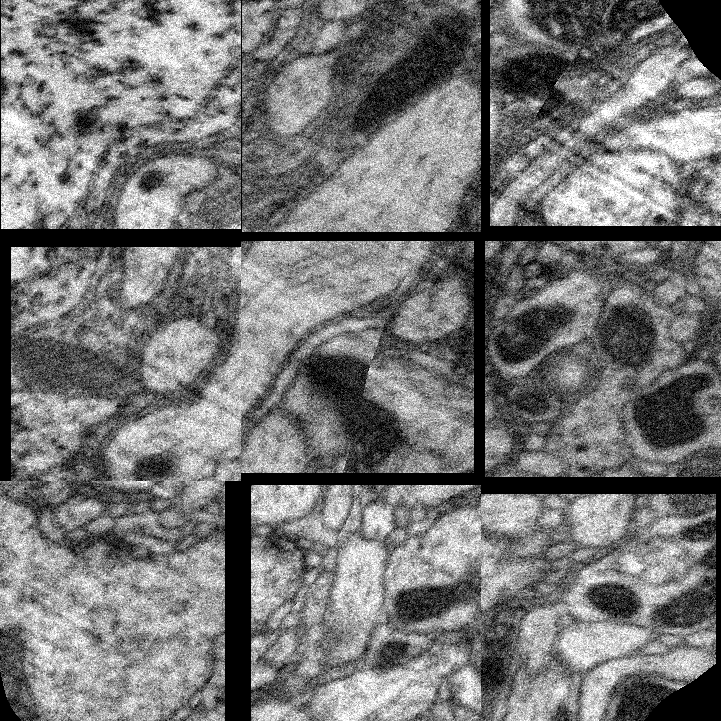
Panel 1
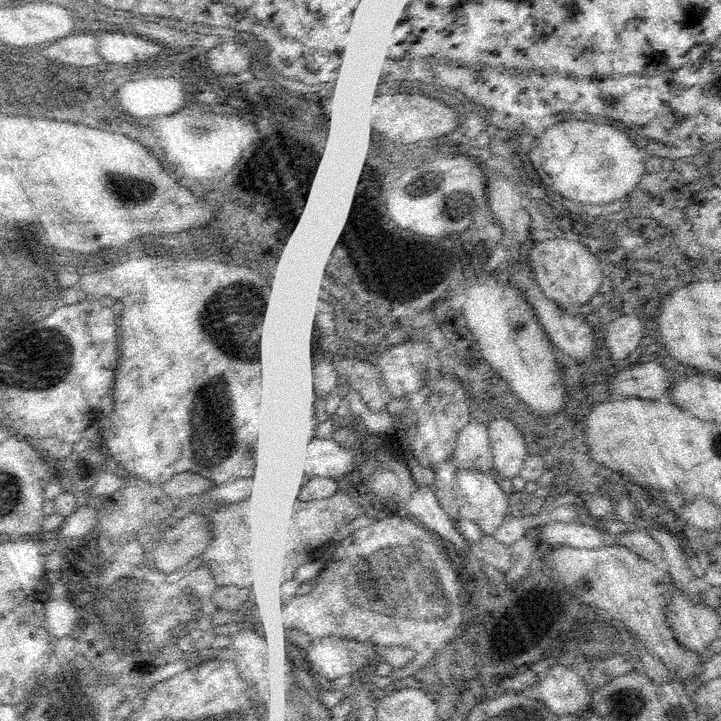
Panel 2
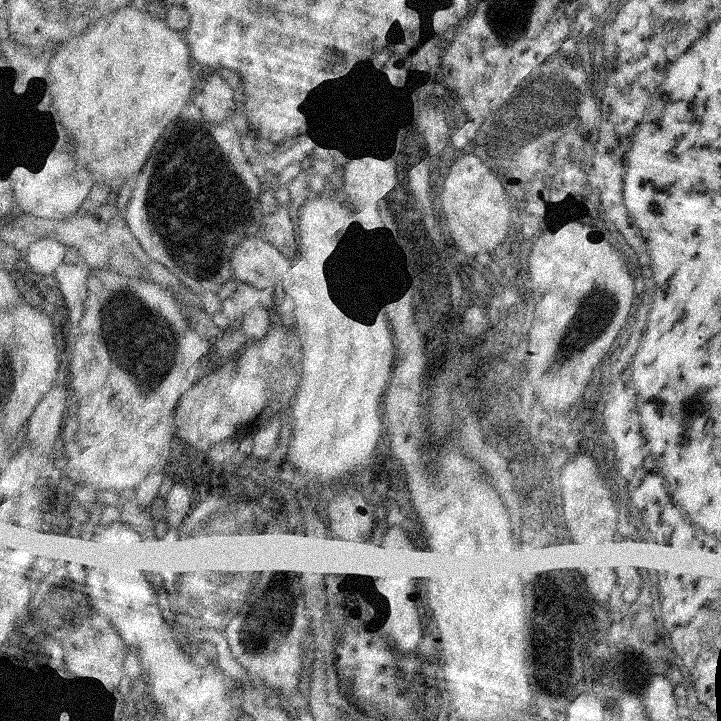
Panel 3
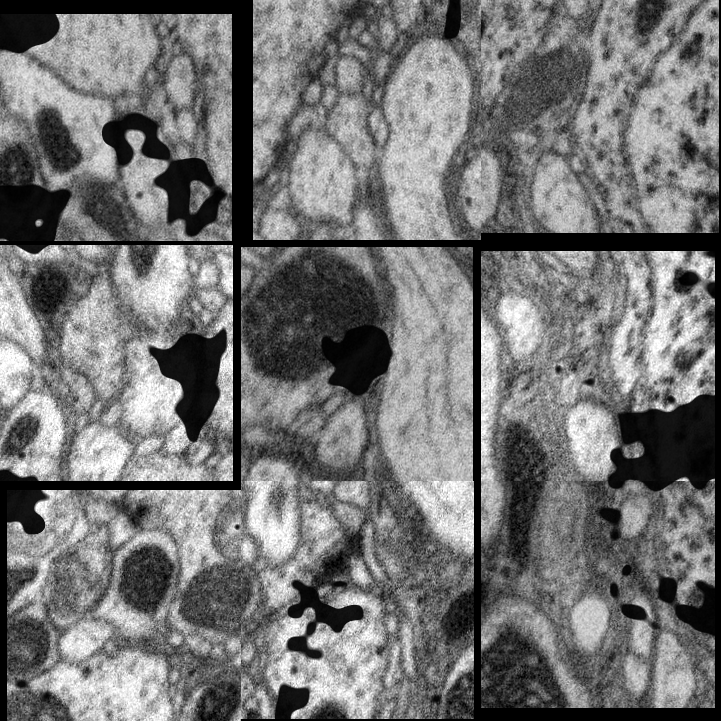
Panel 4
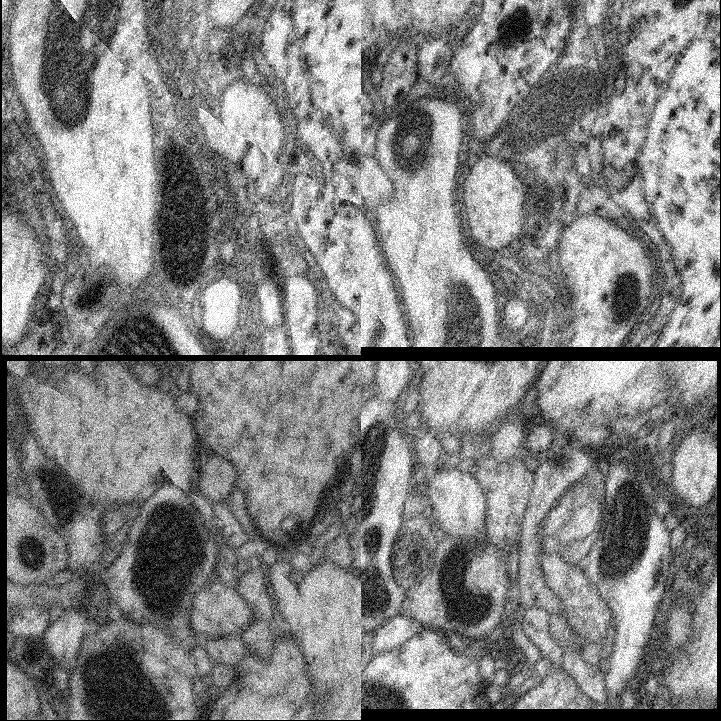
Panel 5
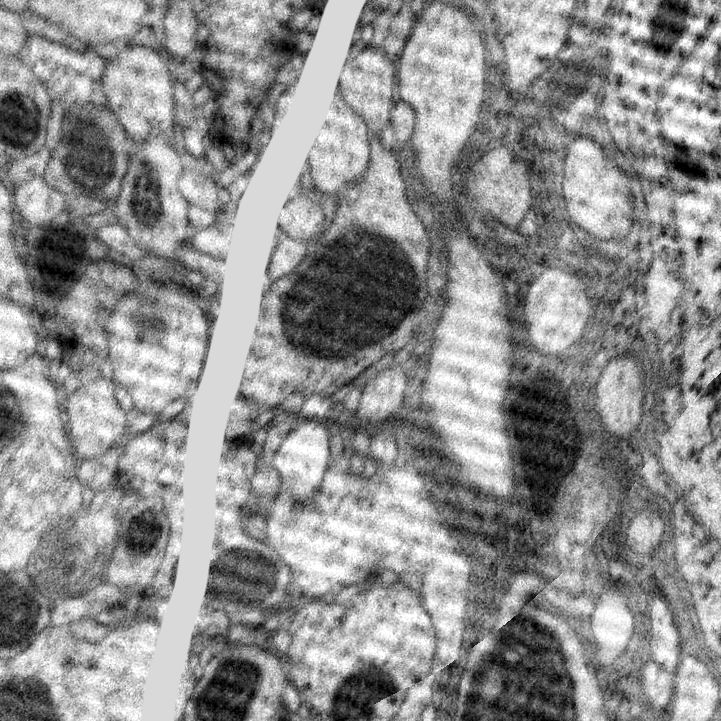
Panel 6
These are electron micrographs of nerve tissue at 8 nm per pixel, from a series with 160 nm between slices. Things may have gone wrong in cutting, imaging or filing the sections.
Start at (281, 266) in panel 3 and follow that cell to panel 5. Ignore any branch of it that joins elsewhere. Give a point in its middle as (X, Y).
(219, 610)

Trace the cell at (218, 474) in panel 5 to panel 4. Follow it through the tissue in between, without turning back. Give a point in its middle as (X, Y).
(180, 84)

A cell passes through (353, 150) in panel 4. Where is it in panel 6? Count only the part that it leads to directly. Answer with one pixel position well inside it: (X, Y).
(366, 82)

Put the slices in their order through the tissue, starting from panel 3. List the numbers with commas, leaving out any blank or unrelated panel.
3, 5, 1, 4, 6, 2

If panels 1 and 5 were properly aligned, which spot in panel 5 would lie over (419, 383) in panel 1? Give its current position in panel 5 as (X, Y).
(644, 386)

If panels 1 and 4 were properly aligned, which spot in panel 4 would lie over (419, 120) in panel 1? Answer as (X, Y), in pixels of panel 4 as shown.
(496, 519)

